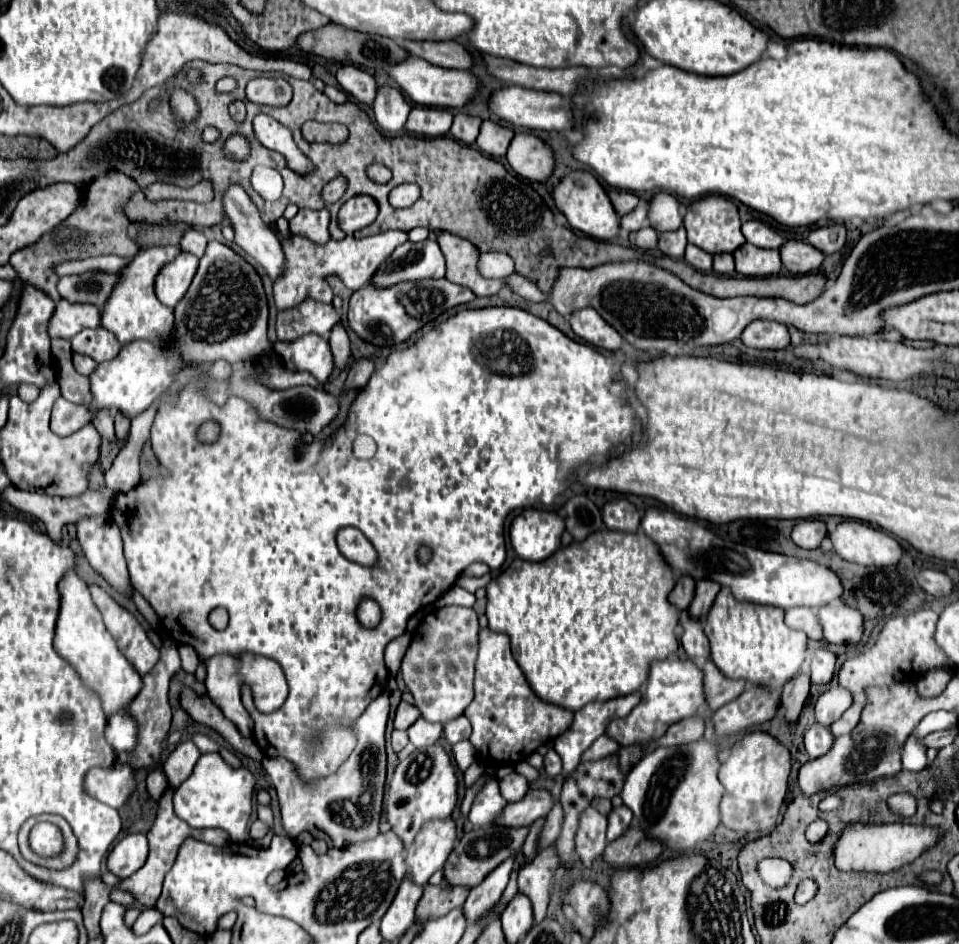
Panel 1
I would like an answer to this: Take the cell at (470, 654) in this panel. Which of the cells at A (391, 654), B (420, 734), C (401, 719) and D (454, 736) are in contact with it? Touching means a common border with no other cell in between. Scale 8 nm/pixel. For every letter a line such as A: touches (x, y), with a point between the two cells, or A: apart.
A: touches (404, 653)
B: touches (432, 721)
C: touches (418, 709)
D: touches (454, 718)

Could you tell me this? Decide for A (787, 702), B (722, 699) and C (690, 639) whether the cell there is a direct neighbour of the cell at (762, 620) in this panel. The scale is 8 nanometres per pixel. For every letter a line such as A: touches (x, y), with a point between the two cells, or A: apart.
A: touches (789, 680)
B: touches (725, 674)
C: touches (707, 639)

